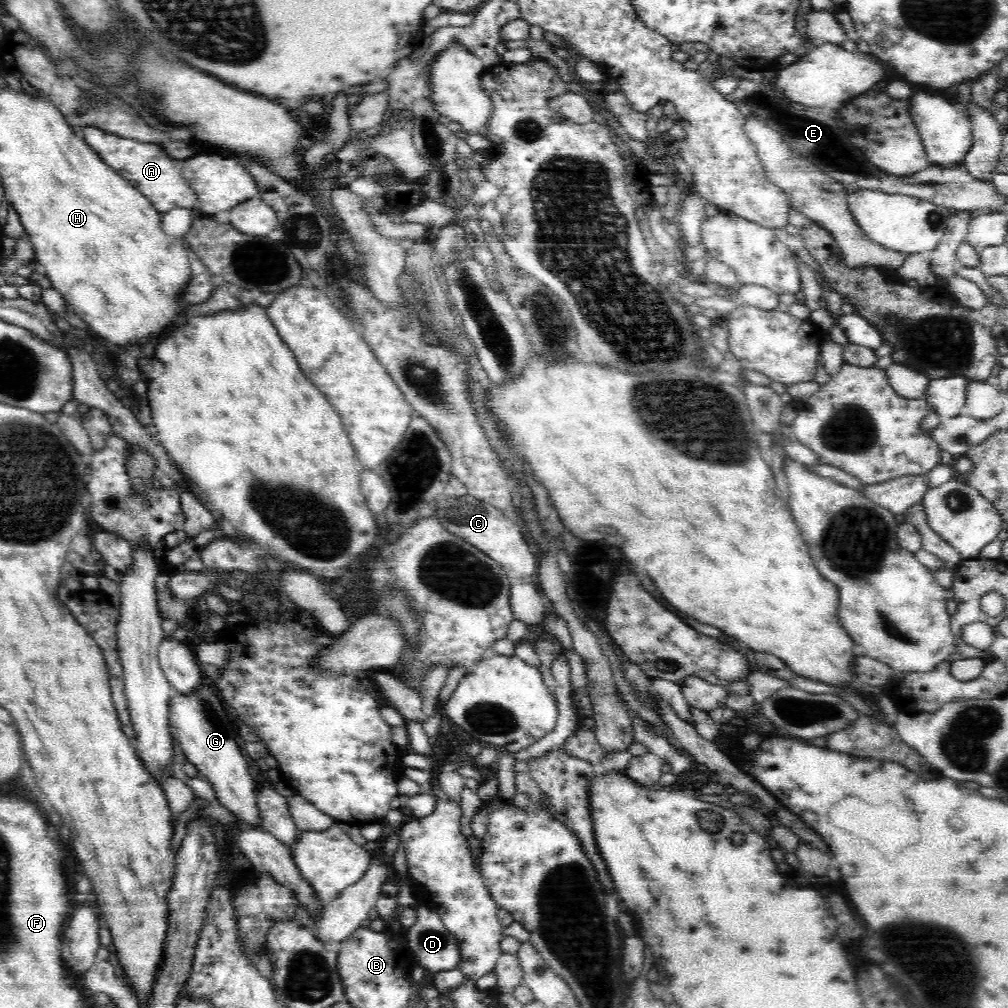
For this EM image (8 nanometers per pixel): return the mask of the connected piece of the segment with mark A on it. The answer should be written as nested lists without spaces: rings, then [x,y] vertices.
[[[86,126],[82,134],[84,134],[84,140],[89,148],[94,148],[106,164],[110,164],[110,167],[120,176],[124,176],[128,182],[132,182],[156,206],[158,212],[165,213],[173,208],[192,208],[196,204],[195,190],[188,184],[183,174],[174,168],[174,160],[168,158],[160,146],[114,136],[114,134],[102,132],[94,126]]]

